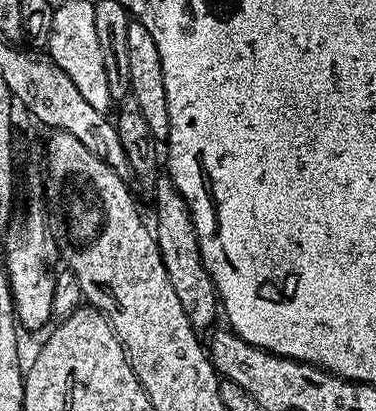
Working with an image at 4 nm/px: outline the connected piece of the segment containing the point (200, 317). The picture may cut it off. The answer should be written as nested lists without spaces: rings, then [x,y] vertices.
[[[170,177],[155,178],[152,189],[154,189],[155,222],[153,222],[152,233],[158,242],[164,268],[168,268],[168,280],[172,280],[172,288],[176,288],[176,296],[180,299],[180,304],[184,304],[184,312],[191,326],[199,332],[209,331],[215,325],[214,317],[219,317],[220,299],[212,276],[208,276],[208,268],[204,268],[204,260],[200,256],[200,244],[196,236],[192,212]]]

